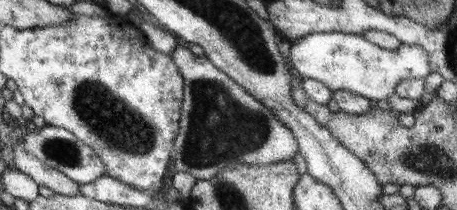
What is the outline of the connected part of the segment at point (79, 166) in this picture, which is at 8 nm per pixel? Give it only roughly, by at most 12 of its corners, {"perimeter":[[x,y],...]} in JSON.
{"perimeter":[[31,126],[24,147],[80,185],[106,174],[103,159],[67,129]]}

